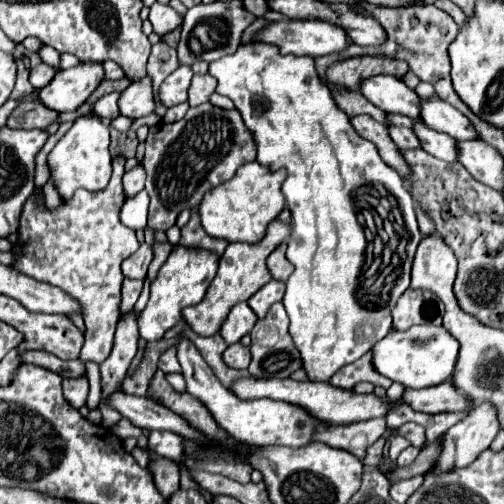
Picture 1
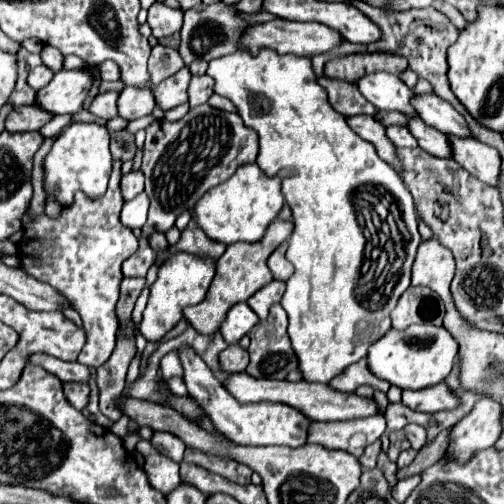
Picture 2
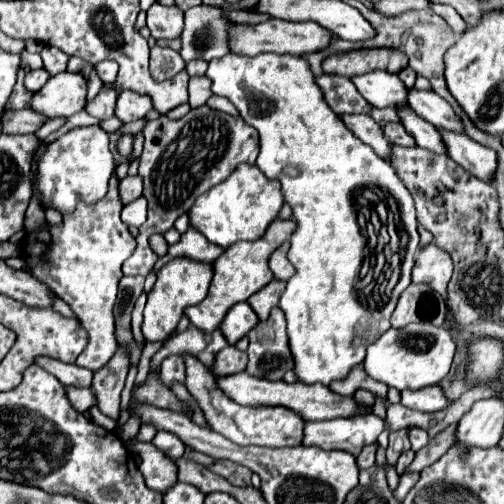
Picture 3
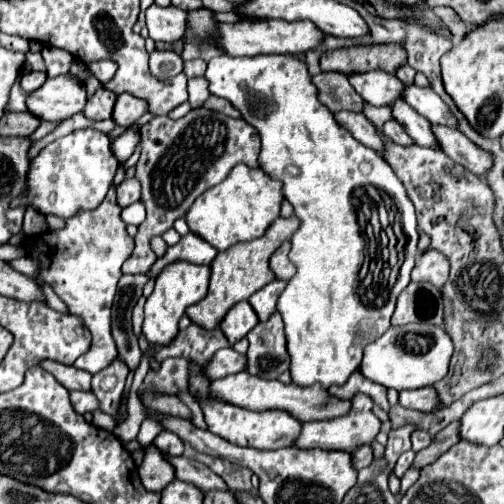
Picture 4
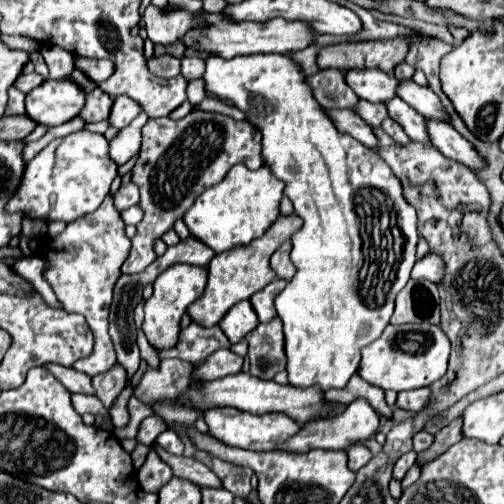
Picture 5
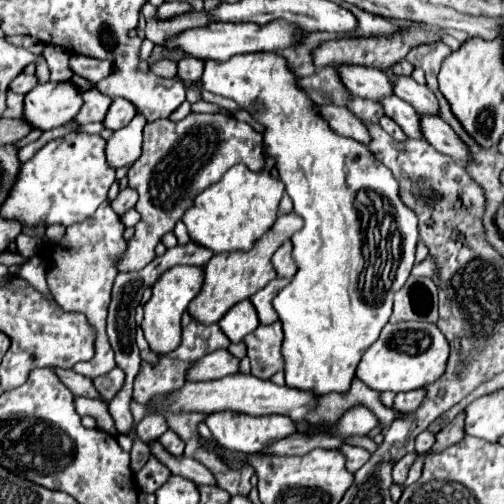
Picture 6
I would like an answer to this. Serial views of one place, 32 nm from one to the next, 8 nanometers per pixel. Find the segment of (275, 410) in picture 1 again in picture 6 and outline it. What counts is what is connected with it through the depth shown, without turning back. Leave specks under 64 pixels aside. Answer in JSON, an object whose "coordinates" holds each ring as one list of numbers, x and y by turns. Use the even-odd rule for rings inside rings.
{"coordinates":[[216,412,212,416,206,416,206,424,220,446,238,452,262,452,284,436,296,432,296,424,288,420,288,416,248,416,238,412]]}

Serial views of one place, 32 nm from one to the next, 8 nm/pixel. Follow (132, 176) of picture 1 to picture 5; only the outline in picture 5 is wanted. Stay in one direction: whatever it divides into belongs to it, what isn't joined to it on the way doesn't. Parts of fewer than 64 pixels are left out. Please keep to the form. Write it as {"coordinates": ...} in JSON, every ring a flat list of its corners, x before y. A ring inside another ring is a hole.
{"coordinates":[[132,180,126,182,126,184,122,184,118,188,116,196,114,196,114,202,116,202,118,210,126,210,126,208,138,204,138,200,140,200,140,192,138,192,136,184,132,184]]}

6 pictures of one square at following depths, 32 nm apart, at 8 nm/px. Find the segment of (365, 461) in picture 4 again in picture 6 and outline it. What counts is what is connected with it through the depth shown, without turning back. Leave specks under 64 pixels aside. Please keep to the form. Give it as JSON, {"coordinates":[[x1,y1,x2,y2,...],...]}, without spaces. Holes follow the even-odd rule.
{"coordinates":[[346,444,344,448,340,448,340,452,344,452,344,456,346,456,346,468,350,472,356,472,370,458,370,452,364,450,364,448,360,448,360,446,348,446]]}

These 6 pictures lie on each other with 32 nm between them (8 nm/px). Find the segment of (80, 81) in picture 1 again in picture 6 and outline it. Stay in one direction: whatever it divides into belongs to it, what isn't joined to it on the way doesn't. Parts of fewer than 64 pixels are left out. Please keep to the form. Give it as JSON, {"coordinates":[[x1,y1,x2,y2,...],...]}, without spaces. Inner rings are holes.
{"coordinates":[[72,82,38,84,24,98,24,118,32,128,50,130,68,124,82,108,82,92]]}

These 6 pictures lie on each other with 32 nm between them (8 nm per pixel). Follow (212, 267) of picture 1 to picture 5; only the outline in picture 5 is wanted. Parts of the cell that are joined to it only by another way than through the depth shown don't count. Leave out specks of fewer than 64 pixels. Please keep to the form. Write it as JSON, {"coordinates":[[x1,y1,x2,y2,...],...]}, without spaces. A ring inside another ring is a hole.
{"coordinates":[[174,264,172,268,166,268,156,278,154,294,144,304,146,318,142,324,142,330,154,348,162,350,162,348,172,348,176,344,180,332,180,318,186,312,188,304,196,302,196,298,204,294,206,282,208,282,208,268,200,268,192,264]]}

